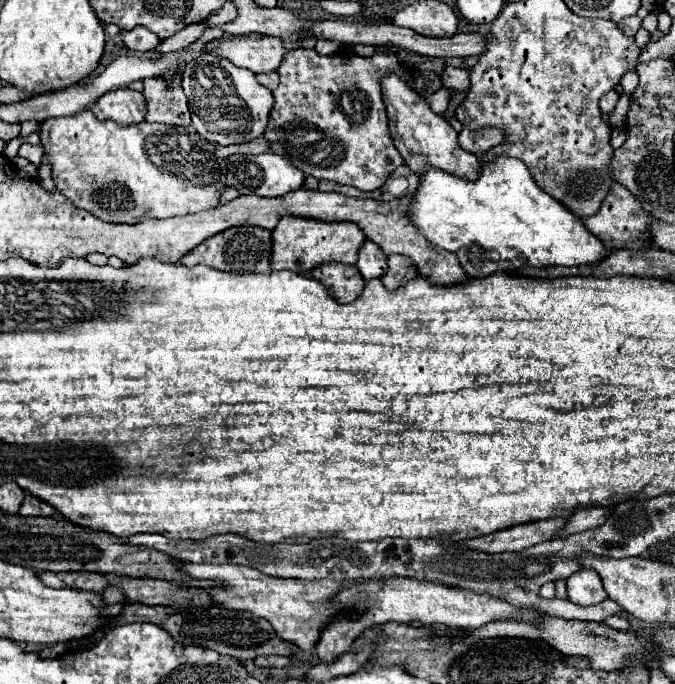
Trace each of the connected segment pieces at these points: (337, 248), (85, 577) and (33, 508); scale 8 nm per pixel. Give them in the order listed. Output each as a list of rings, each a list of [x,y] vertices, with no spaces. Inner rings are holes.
[[[283,217],[273,229],[273,271],[287,269],[293,273],[309,273],[317,265],[335,263],[357,263],[357,251],[363,245],[365,235],[355,223],[323,223],[303,217]]]
[[[41,573],[41,581],[49,587],[71,587],[71,589],[81,589],[81,591],[93,591],[93,593],[103,593],[105,587],[109,585],[105,575],[97,573]]]
[[[27,495],[19,513],[25,517],[43,517],[43,515],[51,517],[51,515],[55,515],[55,509],[51,505],[45,505],[45,501],[39,501],[37,497]]]

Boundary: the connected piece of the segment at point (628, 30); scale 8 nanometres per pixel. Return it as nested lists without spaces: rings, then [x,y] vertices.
[[[637,15],[625,17],[625,21],[619,21],[617,27],[619,27],[627,37],[633,37],[633,35],[639,31],[639,27],[641,27],[641,19],[639,19]]]

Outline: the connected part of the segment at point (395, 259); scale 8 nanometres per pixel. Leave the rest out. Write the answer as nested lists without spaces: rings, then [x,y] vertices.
[[[391,255],[391,257],[387,257],[387,265],[389,265],[389,269],[387,269],[387,273],[381,277],[381,281],[383,281],[383,285],[385,285],[389,291],[403,287],[409,279],[419,277],[417,267],[413,265],[413,261],[409,261],[409,259],[403,257],[403,255]]]

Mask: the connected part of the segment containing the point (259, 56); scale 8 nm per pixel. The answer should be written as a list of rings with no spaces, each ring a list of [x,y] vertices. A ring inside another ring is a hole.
[[[223,33],[213,43],[209,43],[205,51],[227,57],[233,65],[251,69],[253,73],[271,73],[277,71],[287,49],[277,37],[265,37],[259,33]]]

